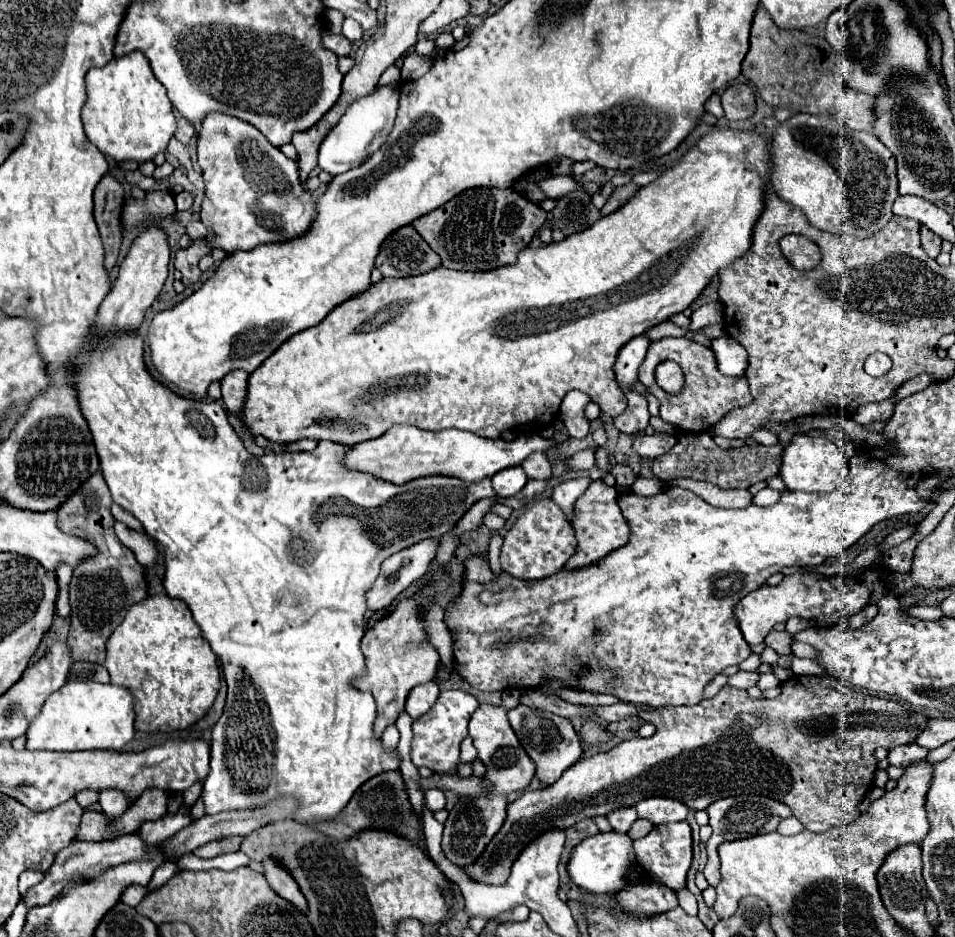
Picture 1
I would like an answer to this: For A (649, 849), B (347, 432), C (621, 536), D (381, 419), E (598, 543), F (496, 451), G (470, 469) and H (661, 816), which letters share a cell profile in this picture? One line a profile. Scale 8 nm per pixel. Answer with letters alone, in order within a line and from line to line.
A
B D
C E
F G
H

